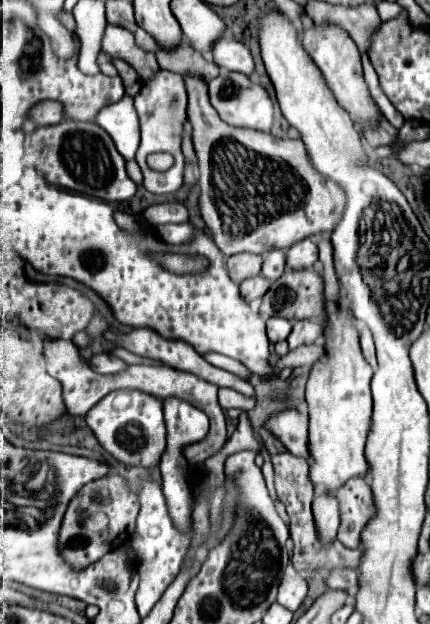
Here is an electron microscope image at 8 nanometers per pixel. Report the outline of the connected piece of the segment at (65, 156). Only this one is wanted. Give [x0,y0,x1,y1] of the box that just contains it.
[24,120,136,202]

